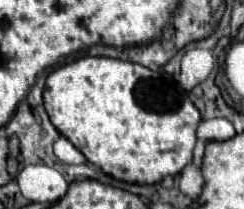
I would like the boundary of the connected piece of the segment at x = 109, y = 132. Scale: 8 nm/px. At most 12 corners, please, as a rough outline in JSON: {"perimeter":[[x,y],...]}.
{"perimeter":[[80,57],[52,125],[106,175],[178,175],[202,121],[164,71]]}

